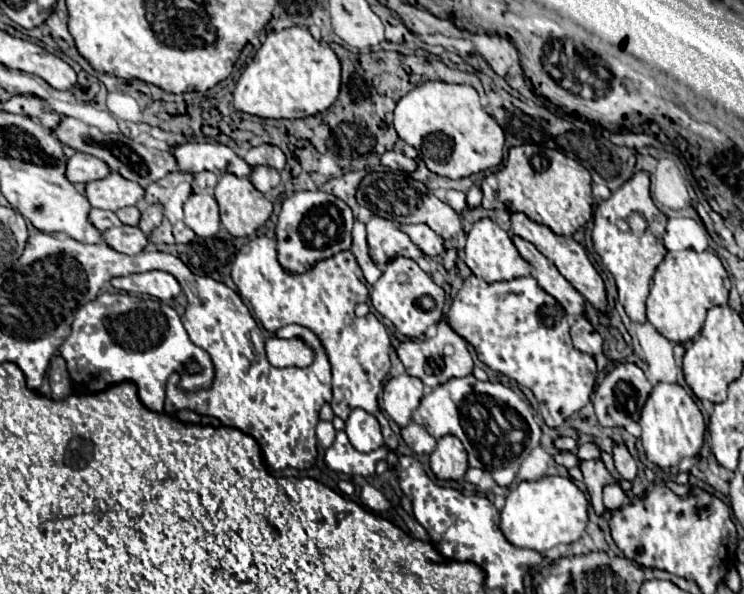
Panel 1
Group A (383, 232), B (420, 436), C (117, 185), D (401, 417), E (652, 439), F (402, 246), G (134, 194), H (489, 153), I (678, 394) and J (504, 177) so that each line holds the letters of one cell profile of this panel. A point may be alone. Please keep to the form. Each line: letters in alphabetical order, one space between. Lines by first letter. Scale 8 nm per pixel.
A F
B
C G
D
E I
H
J

